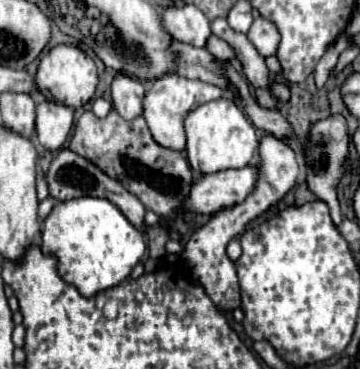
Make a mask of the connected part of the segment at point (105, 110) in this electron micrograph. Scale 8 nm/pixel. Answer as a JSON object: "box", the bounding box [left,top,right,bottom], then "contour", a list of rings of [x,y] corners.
{"box":[91,98,111,118],"contour":[[[97,98],[97,100],[93,102],[93,106],[91,106],[91,112],[93,112],[97,118],[105,118],[105,116],[109,114],[109,110],[111,110],[111,102],[107,102],[105,98]]]}

